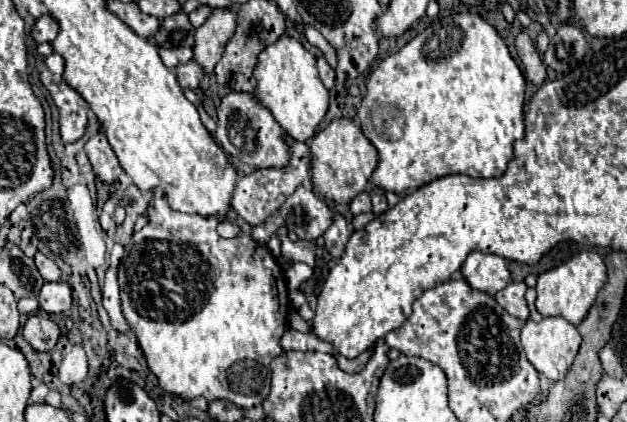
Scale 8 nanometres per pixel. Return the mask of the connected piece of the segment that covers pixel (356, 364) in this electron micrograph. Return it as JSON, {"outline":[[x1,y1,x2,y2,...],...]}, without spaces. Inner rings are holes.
{"outline":[[368,349,368,351,364,351,362,355,358,355,356,359,346,359,344,355,336,355,336,359,338,359,338,367,342,369,342,371,346,371,346,373,358,373,360,369,364,369,364,365,368,363,368,359,372,357,372,353,374,353,374,349]]}

